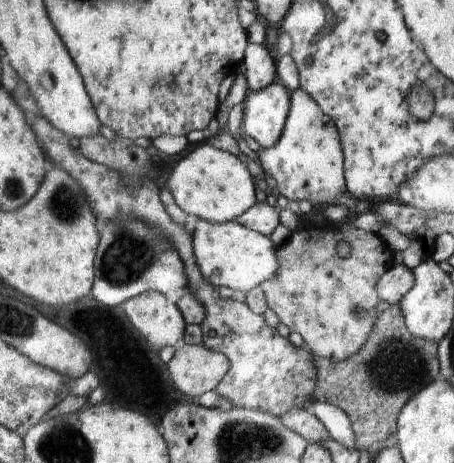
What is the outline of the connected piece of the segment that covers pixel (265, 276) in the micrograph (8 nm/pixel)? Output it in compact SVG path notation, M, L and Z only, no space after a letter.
M193 219L193 223L196 224L191 234L193 256L202 279L207 284L246 293L275 277L278 271L276 247L268 236L249 230L235 221L214 223Z

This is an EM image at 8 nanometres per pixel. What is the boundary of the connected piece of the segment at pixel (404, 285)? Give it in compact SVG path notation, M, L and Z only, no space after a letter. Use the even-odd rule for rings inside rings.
M393 264L377 281L376 293L381 301L390 305L399 304L414 282L414 276L408 267Z

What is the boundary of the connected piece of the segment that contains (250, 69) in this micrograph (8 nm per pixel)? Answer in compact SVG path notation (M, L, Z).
M265 44L247 45L242 64L246 68L244 79L249 93L259 92L274 82L277 75L276 63Z

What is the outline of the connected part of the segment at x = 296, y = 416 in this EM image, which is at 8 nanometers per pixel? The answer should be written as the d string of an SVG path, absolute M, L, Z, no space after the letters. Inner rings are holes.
M294 408L278 416L279 420L309 443L319 443L329 437L320 420L304 408Z

